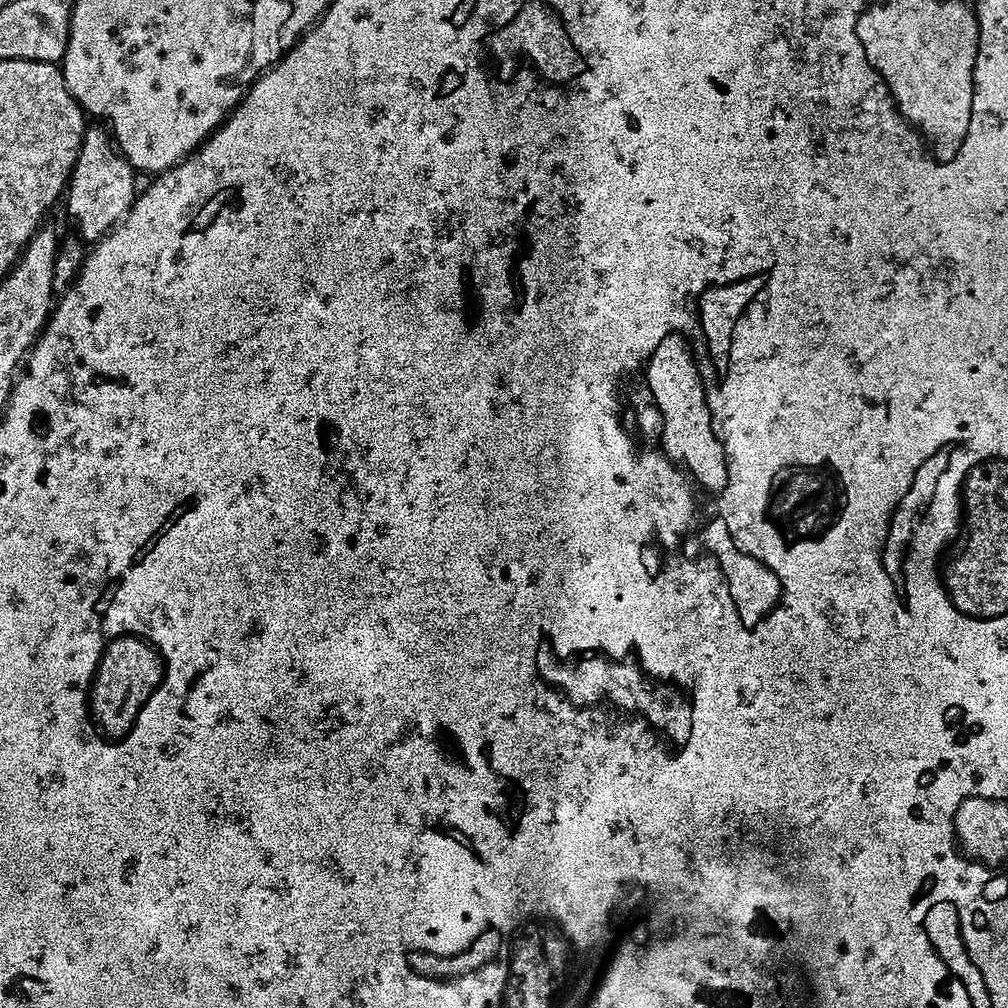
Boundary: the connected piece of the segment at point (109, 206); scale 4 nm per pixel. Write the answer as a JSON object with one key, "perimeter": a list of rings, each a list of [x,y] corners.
{"perimeter":[[[85,127],[82,146],[72,167],[72,179],[66,189],[68,216],[76,227],[73,228],[75,235],[86,242],[101,240],[117,224],[122,224],[138,195],[136,169],[116,147],[107,127],[96,127],[100,128]]]}

